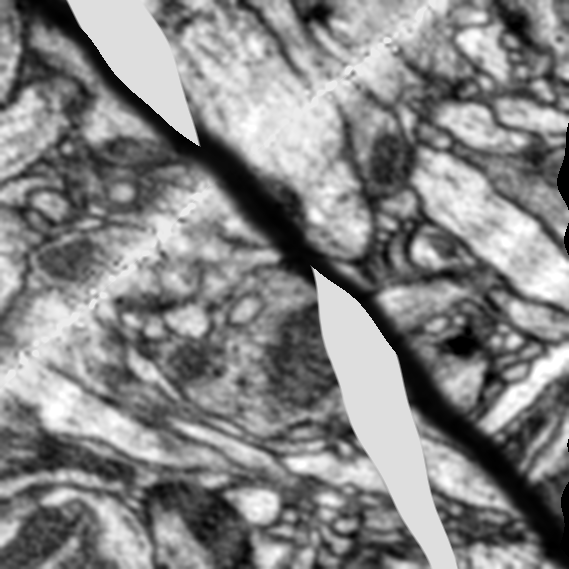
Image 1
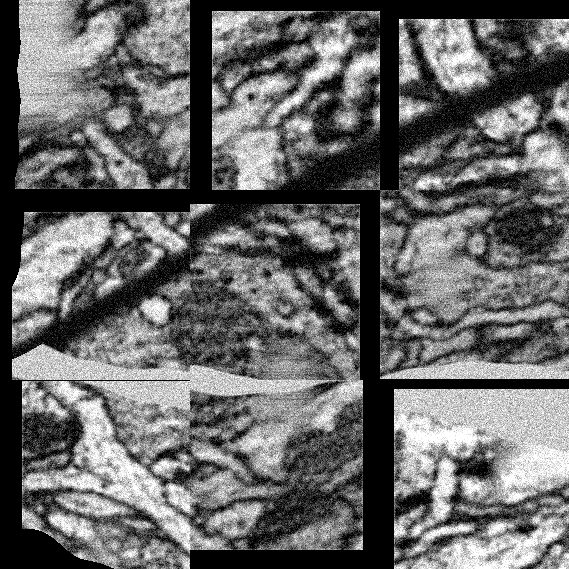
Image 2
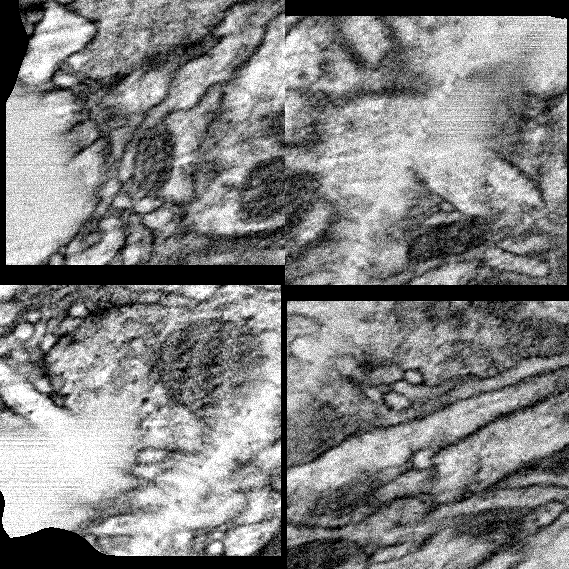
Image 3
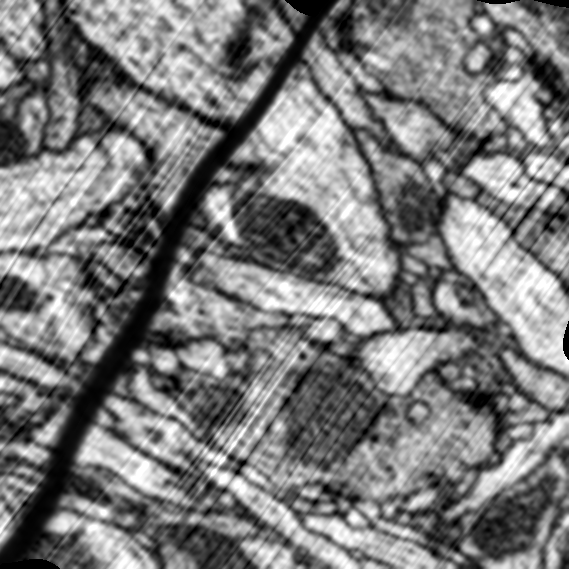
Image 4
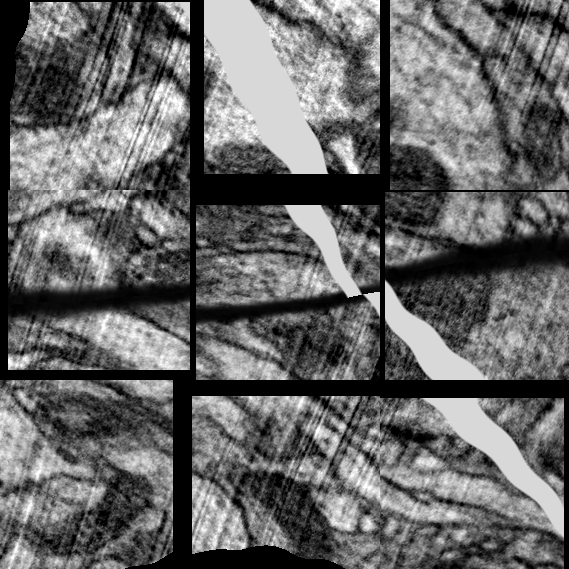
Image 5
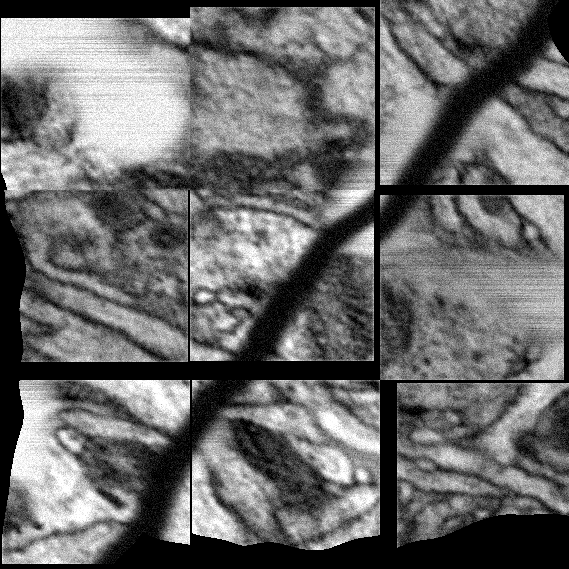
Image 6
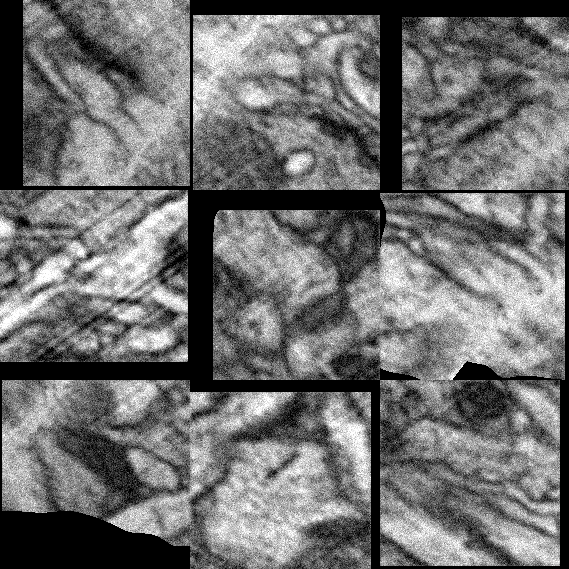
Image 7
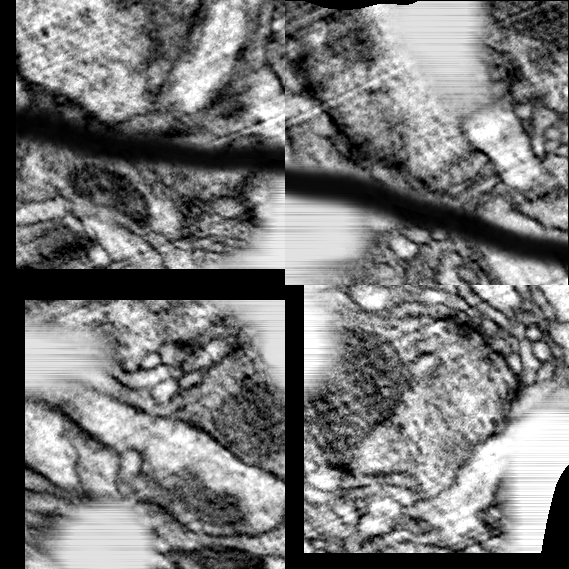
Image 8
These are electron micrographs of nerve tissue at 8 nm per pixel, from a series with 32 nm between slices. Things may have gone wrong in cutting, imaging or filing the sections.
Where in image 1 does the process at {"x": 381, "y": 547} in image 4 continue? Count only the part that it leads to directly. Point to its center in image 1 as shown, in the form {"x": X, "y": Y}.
{"x": 456, "y": 477}

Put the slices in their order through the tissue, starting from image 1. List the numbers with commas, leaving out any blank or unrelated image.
1, 4, 5, 6, 3, 8, 7, 2

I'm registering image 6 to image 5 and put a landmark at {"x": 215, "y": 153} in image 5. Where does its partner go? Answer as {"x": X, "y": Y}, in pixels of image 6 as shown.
{"x": 206, "y": 156}

